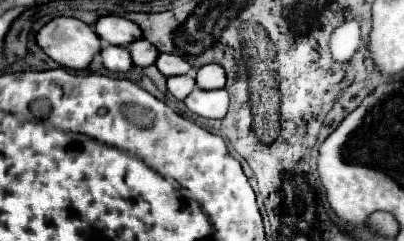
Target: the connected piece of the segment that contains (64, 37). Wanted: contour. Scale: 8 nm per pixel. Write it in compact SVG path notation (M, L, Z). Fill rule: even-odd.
M60 16L44 24L36 34L36 44L60 66L86 70L100 50L100 38L94 28L78 18Z

